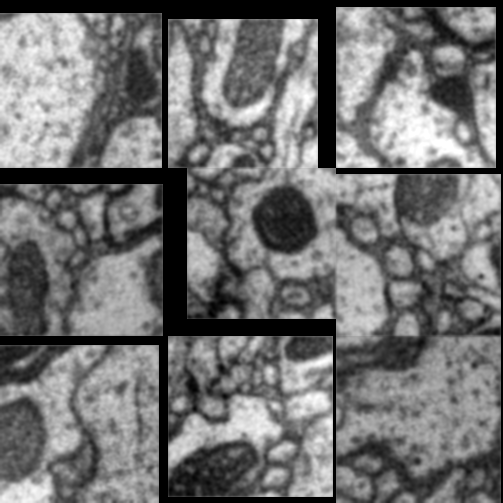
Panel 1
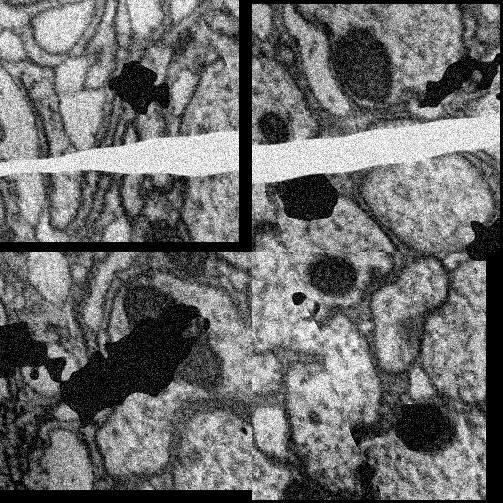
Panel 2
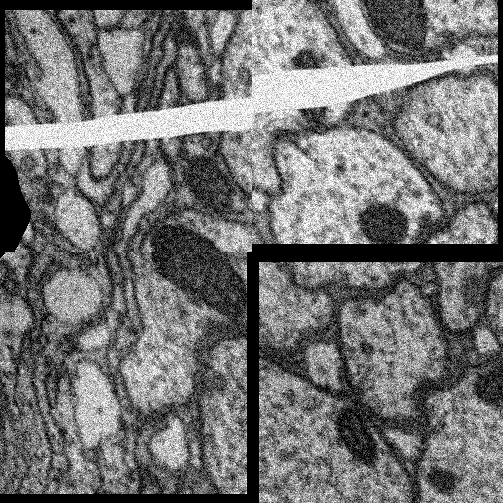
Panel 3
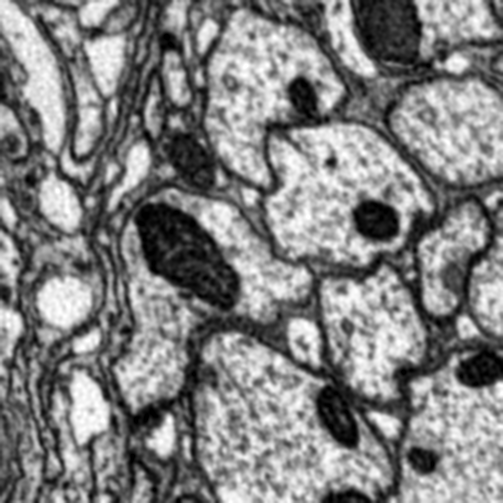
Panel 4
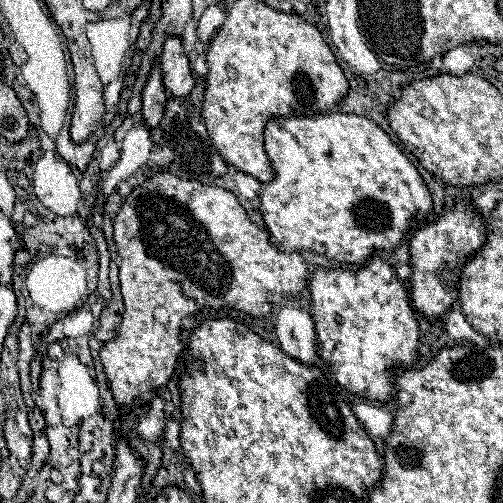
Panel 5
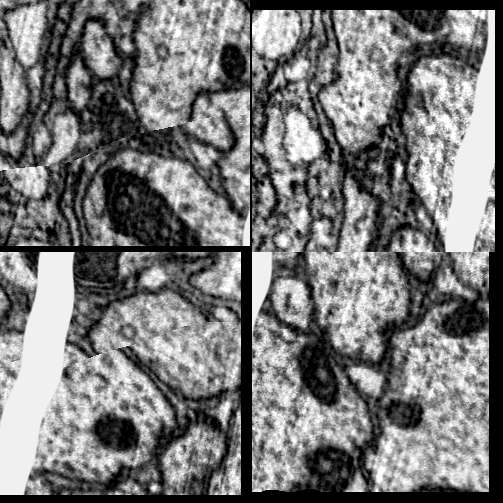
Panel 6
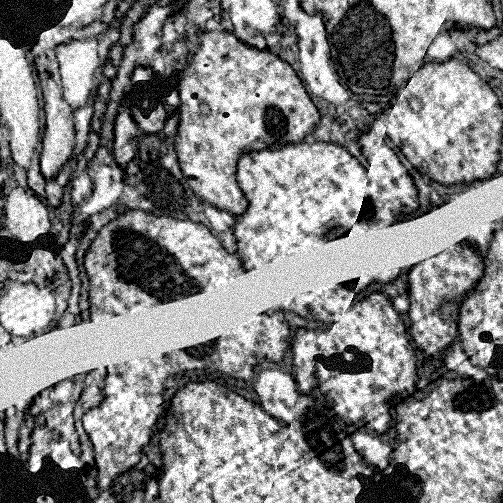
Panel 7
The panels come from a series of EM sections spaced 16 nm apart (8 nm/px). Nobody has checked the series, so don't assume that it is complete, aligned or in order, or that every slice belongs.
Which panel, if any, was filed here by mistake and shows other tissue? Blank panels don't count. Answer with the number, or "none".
1

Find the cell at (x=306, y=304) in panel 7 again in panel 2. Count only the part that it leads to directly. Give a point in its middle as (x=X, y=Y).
(x=301, y=252)

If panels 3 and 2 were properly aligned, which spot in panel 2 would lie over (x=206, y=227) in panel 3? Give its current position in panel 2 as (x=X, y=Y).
(x=179, y=291)

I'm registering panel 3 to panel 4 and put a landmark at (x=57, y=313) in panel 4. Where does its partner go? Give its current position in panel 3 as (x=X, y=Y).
(x=65, y=308)

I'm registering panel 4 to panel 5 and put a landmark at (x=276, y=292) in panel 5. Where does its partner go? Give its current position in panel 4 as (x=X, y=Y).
(x=284, y=302)

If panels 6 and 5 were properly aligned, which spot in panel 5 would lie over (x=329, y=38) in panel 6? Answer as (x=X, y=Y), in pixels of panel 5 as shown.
(x=115, y=296)

